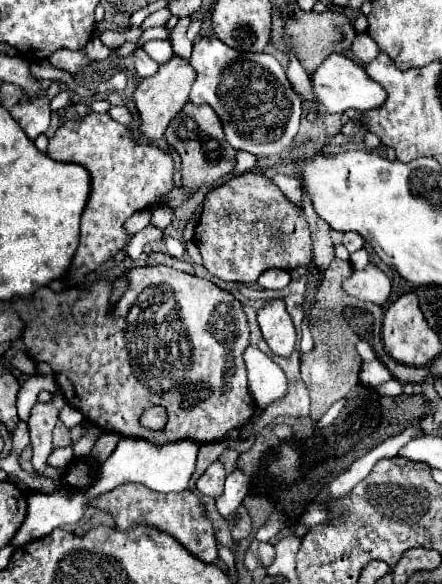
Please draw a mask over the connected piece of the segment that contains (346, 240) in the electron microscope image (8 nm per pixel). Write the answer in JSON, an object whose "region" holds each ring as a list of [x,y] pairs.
{"region":[[[349,232],[343,236],[343,246],[349,250],[349,254],[353,254],[365,246],[365,240],[361,236],[357,236],[355,232]]]}

